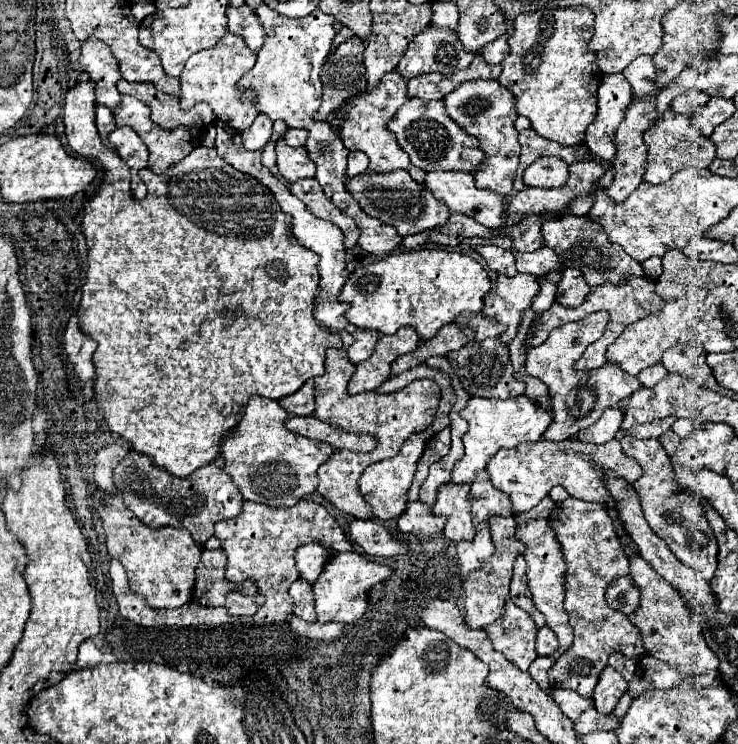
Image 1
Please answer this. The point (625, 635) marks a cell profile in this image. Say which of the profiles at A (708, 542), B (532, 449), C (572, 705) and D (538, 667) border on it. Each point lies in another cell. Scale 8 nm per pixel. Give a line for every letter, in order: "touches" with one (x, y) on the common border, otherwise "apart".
A: apart
B: touches (588, 500)
C: touches (571, 690)
D: touches (548, 670)

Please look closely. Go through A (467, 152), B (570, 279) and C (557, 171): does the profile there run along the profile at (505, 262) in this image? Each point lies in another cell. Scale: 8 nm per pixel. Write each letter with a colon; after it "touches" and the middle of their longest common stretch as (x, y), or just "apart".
A: apart
B: apart
C: apart

